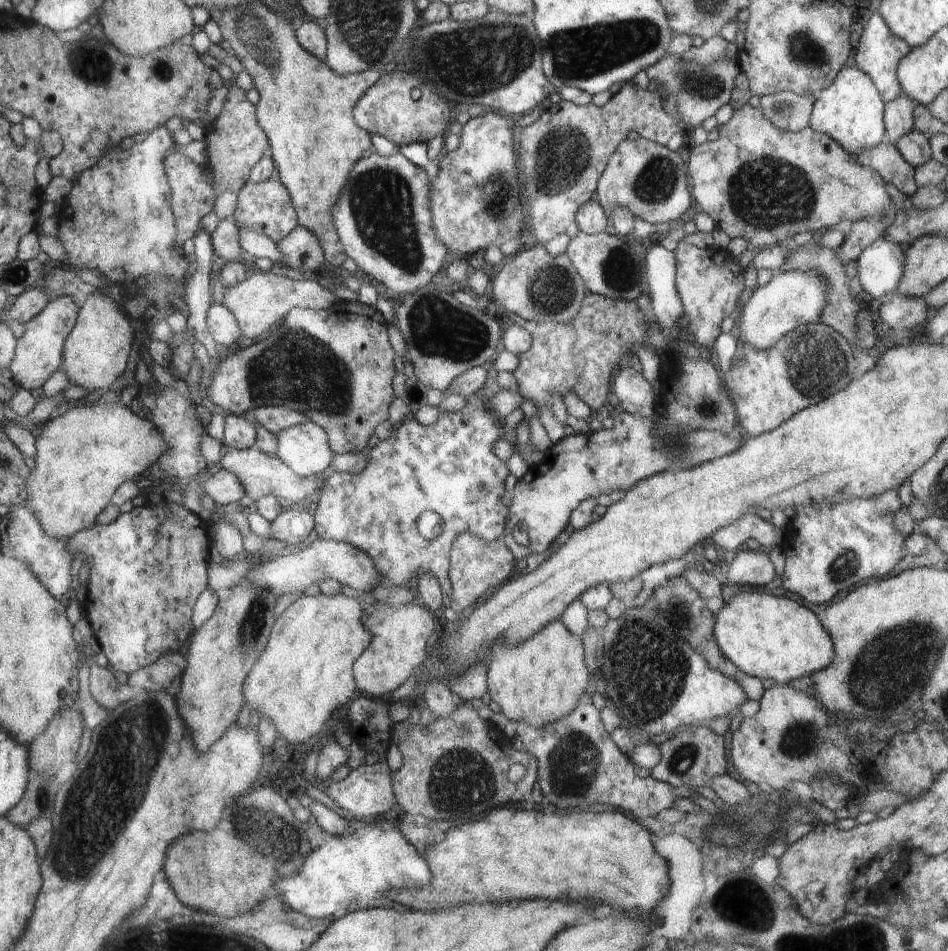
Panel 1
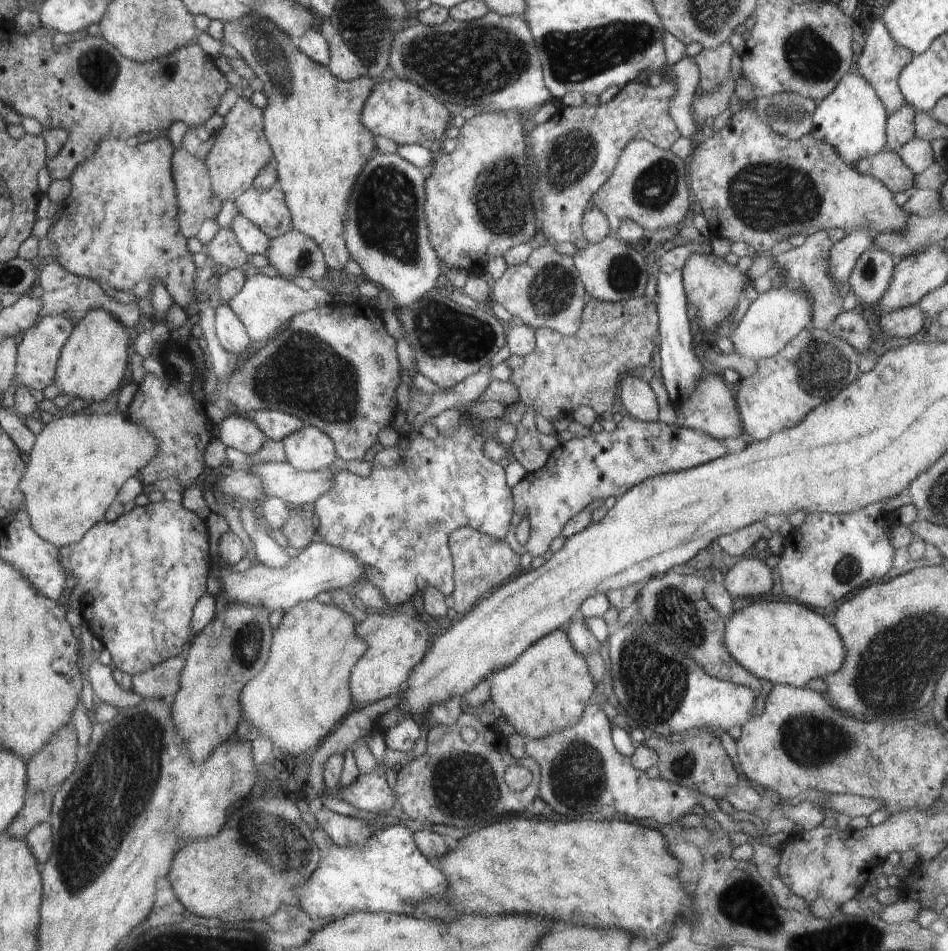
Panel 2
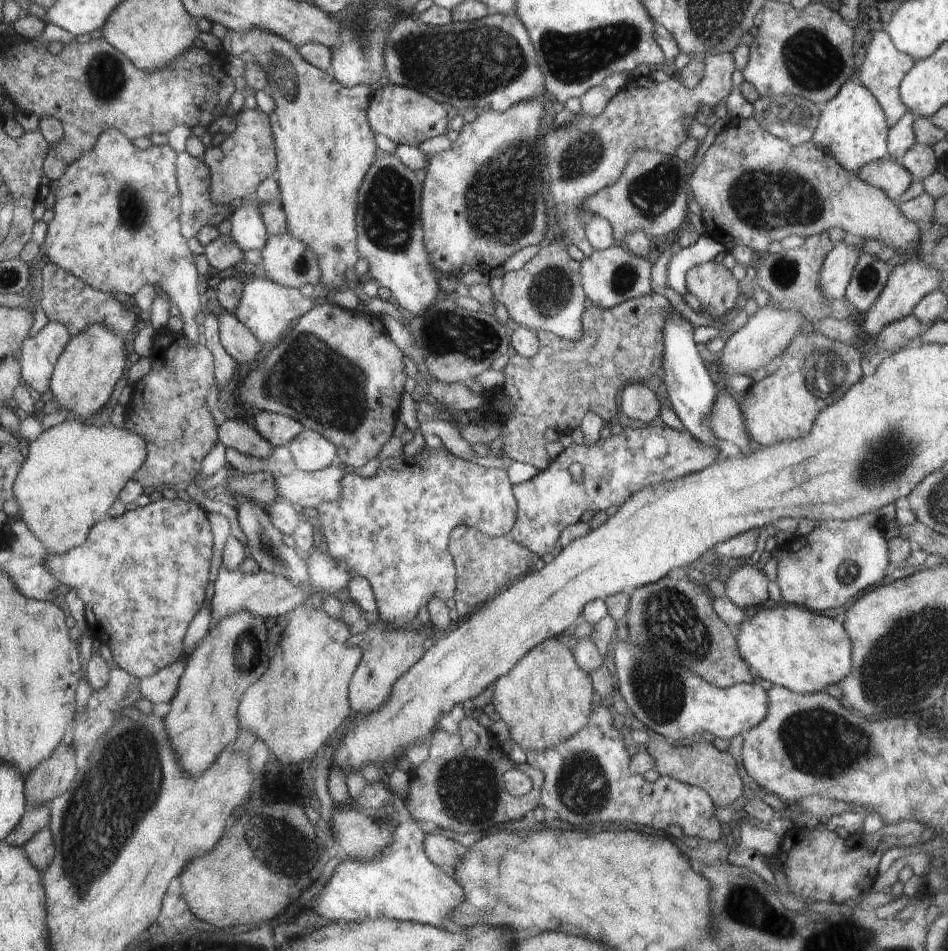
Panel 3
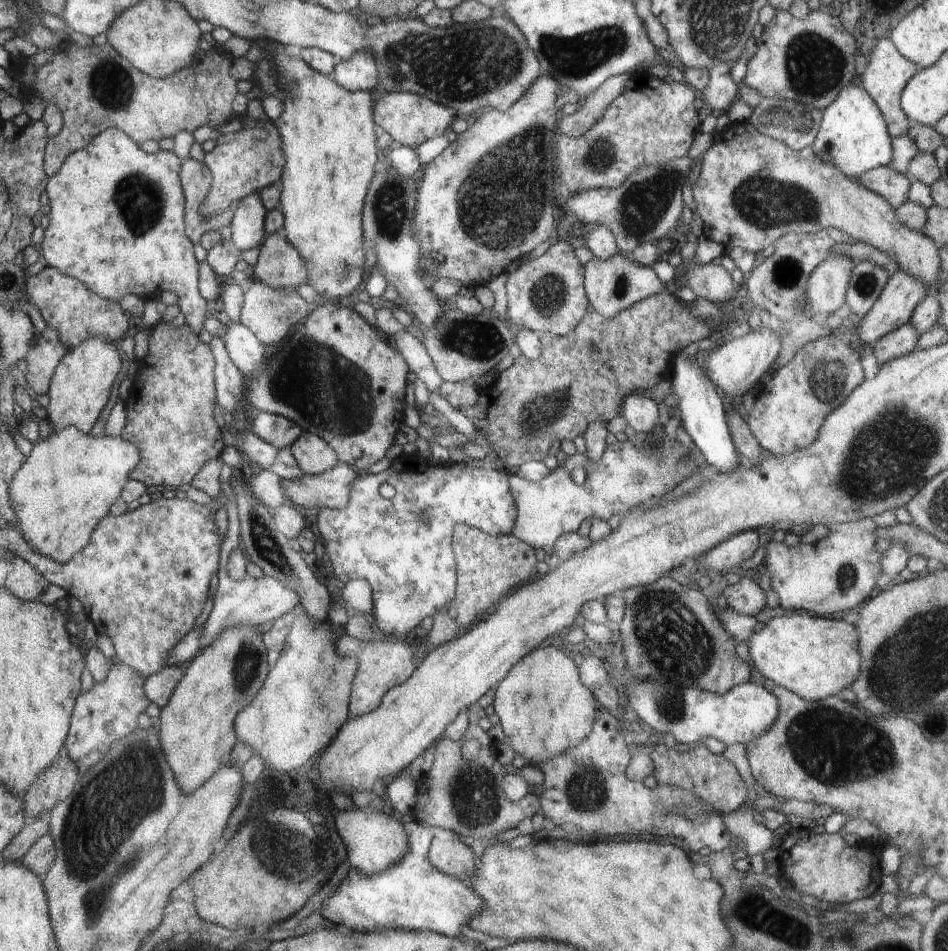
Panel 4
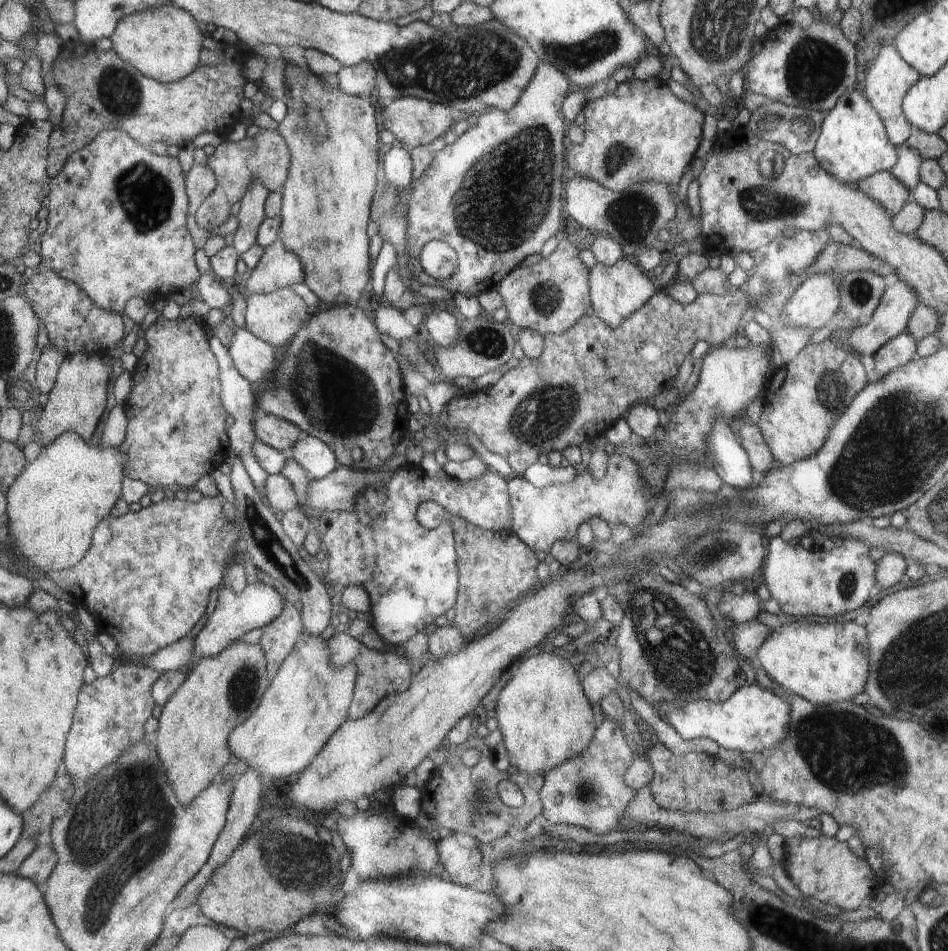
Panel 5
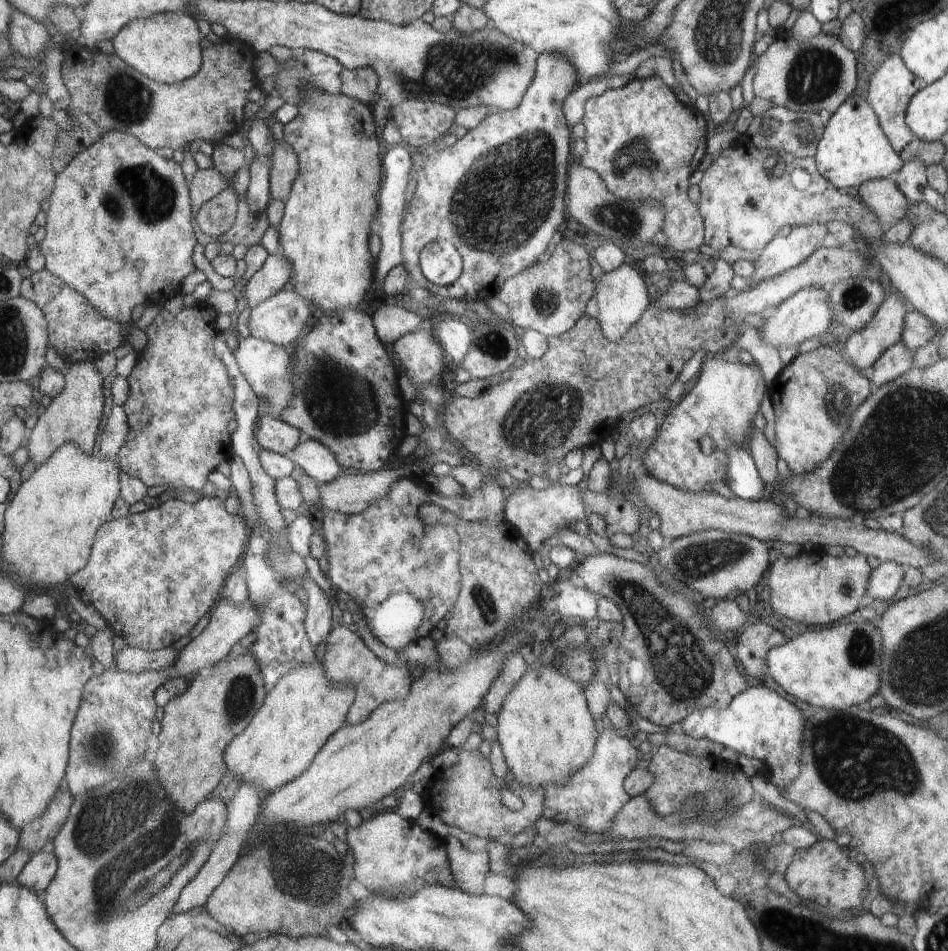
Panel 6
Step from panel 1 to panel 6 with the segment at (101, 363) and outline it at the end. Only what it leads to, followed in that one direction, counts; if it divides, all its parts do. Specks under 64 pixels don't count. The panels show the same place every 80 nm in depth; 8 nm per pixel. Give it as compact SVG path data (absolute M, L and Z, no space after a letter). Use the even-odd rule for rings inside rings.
M94 360L70 363L66 372L64 390L58 396L52 396L51 404L44 414L38 418L36 426L29 432L29 457L36 466L44 464L62 444L76 442L86 454L93 454L96 444L96 430L102 416L102 382L100 370L94 368Z

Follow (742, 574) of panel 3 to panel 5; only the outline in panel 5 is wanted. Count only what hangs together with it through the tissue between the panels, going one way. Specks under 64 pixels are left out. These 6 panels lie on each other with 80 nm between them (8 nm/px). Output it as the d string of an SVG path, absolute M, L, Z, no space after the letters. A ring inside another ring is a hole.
M729 590L724 592L718 610L728 623L745 623L757 618L760 598L753 590L748 591L745 590L742 596L737 596Z

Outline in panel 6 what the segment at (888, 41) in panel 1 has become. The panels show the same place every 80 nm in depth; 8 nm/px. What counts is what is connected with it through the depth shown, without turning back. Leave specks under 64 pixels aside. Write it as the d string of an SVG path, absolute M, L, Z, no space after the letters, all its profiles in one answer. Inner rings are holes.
M895 53L887 58L878 70L876 70L870 80L869 91L864 94L872 110L876 113L886 138L888 138L892 148L899 154L915 139L913 129L908 128L905 121L907 106L910 99L926 85L924 80L918 78L913 72L910 72L901 55Z

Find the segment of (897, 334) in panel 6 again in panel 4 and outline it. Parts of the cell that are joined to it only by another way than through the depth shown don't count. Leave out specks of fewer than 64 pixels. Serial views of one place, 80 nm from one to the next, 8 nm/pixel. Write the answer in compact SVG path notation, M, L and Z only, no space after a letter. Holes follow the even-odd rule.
M896 270L894 275L889 277L889 283L885 285L885 291L881 293L881 297L873 305L873 309L862 318L857 327L859 342L862 345L873 347L876 340L882 339L882 336L885 336L888 332L893 332L896 328L911 323L913 313L927 295L926 286L918 278L914 278L912 274L904 272L904 270Z

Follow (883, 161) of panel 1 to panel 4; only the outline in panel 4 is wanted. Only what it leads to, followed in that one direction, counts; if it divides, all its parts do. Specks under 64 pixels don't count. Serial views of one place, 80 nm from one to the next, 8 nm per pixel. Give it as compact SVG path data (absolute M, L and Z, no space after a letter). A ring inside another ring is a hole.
M891 165L872 168L858 179L865 188L885 197L895 210L904 202L911 186L911 179L907 174L896 172Z

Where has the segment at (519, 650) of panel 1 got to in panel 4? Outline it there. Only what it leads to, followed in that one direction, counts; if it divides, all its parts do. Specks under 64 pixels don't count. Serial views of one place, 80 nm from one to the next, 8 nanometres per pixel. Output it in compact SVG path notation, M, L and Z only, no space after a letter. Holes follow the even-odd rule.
M539 646L512 670L495 690L493 706L506 740L516 755L526 760L526 766L532 762L546 762L578 746L593 732L596 723L594 698L581 680L571 653L566 650L564 654L552 646Z

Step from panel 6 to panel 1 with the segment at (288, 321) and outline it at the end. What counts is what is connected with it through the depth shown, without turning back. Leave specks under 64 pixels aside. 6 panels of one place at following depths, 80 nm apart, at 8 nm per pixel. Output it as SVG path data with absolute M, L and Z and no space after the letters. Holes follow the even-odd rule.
M251 268L250 274L236 286L228 288L224 293L222 305L233 313L241 328L244 341L254 341L262 336L274 322L289 315L295 307L313 310L328 310L338 302L329 288L321 286L314 277L310 280L290 279L286 275L272 274L272 271L260 271Z

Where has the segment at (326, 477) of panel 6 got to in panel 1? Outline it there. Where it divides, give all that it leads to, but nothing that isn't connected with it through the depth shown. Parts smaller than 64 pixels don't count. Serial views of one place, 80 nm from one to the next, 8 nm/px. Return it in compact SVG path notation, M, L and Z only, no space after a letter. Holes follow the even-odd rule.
M314 422L286 428L276 435L275 457L282 460L296 476L326 475L330 471L332 446L324 428Z

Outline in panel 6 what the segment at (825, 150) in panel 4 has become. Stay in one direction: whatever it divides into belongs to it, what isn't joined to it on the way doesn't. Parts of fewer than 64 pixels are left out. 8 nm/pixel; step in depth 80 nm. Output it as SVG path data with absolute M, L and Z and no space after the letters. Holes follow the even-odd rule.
M863 93L850 96L838 107L817 144L814 159L821 175L840 192L856 192L862 183L892 178L905 166L901 155L892 148L880 126L878 117Z

